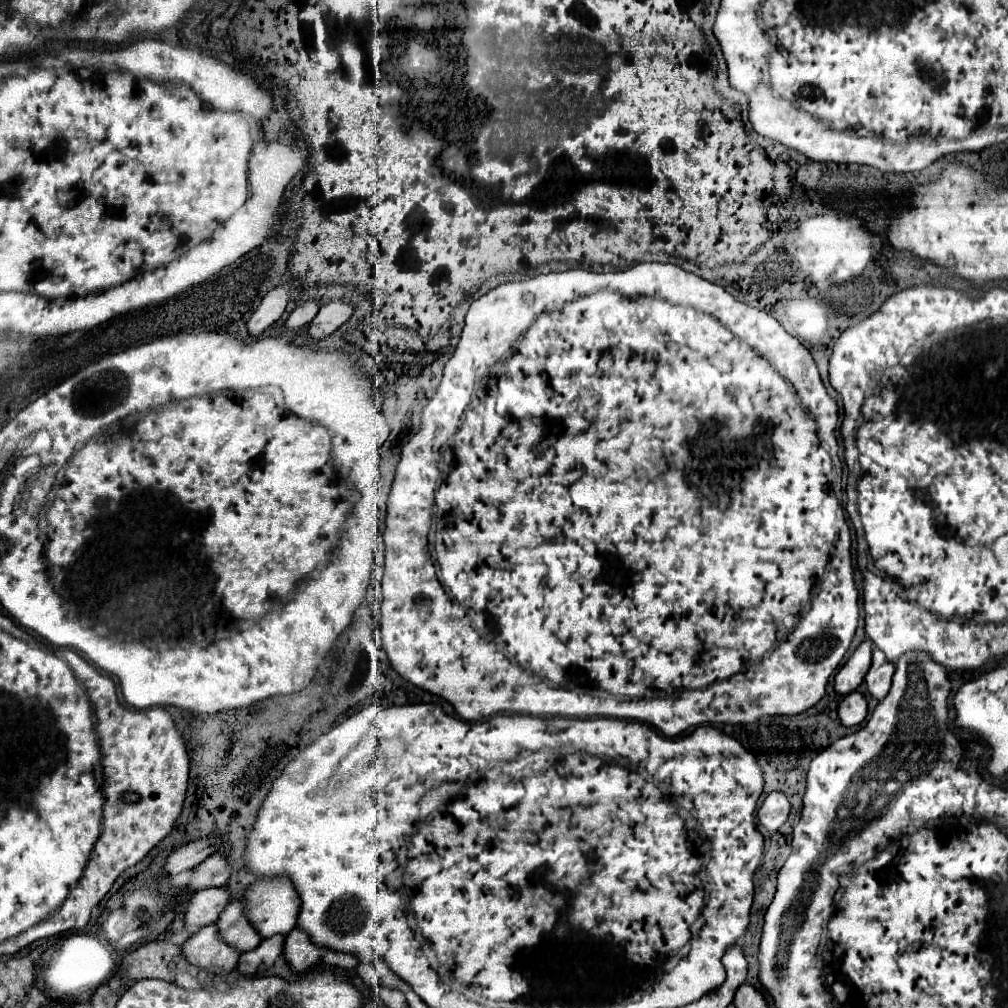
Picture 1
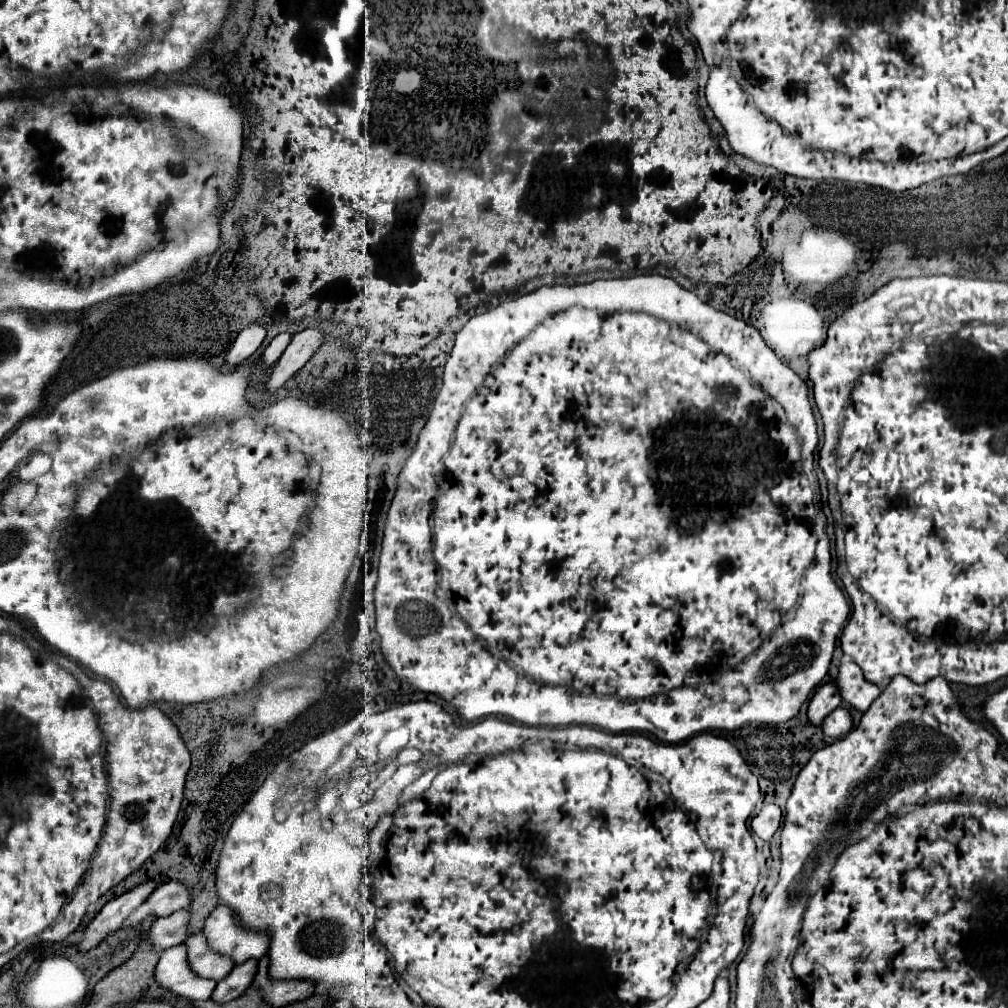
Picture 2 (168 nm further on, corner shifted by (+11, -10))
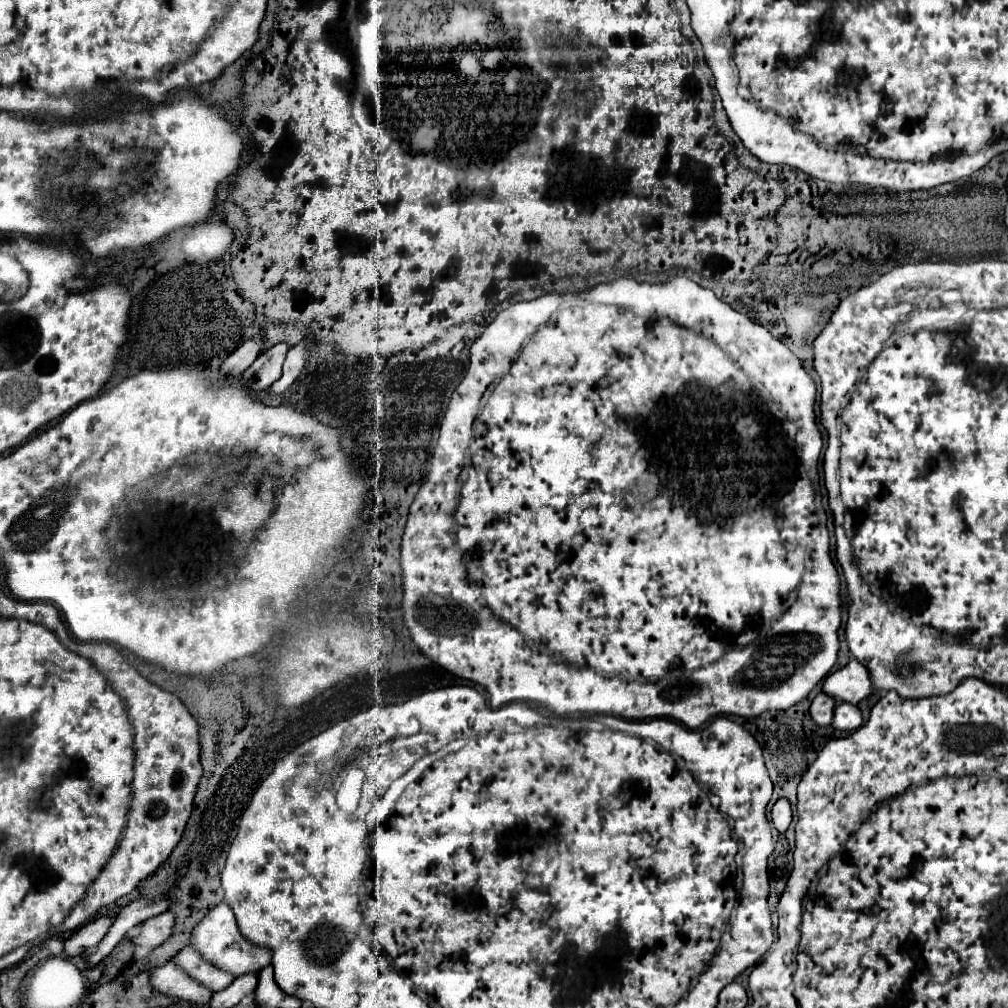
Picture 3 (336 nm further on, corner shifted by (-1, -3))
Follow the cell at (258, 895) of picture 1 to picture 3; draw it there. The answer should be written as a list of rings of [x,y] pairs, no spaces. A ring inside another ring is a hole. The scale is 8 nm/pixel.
[[[219,903],[217,907],[213,907],[205,915],[203,921],[199,921],[199,927],[195,927],[195,931],[191,933],[191,945],[195,947],[195,951],[199,951],[201,957],[205,957],[207,961],[211,961],[215,967],[231,973],[233,977],[247,975],[251,971],[259,973],[263,967],[267,967],[271,963],[271,951],[269,949],[257,947],[257,945],[249,943],[239,933],[233,909],[227,903]]]

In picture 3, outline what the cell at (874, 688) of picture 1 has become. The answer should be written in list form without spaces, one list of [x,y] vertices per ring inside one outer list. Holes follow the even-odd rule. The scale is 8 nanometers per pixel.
[[[851,659],[843,669],[831,673],[823,683],[823,693],[837,701],[857,705],[861,699],[871,695],[875,689],[869,679],[869,671],[857,659]]]

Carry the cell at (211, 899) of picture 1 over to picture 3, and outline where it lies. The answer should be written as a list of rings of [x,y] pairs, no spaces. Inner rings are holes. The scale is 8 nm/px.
[[[165,911],[161,915],[151,917],[145,923],[141,923],[139,935],[133,941],[139,947],[155,949],[155,947],[159,947],[161,943],[167,941],[167,935],[171,935],[173,925],[175,925],[175,915],[171,915],[171,911]]]

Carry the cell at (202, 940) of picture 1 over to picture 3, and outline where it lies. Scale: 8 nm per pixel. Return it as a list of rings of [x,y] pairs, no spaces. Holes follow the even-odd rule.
[[[173,961],[155,969],[151,973],[151,987],[163,995],[185,999],[197,1005],[205,1005],[211,999],[211,991],[195,983],[185,971],[181,971]]]

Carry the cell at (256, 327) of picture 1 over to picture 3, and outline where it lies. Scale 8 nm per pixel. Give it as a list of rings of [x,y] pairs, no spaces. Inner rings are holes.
[[[245,341],[237,351],[233,351],[221,365],[221,375],[241,375],[261,353],[261,341]]]

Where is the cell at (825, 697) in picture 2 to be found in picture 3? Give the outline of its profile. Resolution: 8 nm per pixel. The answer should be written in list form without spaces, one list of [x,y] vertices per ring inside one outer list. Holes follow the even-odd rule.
[[[819,693],[819,695],[811,701],[809,715],[811,715],[811,719],[813,719],[813,723],[815,723],[817,727],[827,727],[827,725],[831,725],[833,709],[835,709],[835,699],[833,699],[833,697],[827,697],[825,693]]]

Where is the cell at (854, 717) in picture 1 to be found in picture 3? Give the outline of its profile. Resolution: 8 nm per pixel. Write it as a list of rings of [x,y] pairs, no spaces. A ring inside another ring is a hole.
[[[839,703],[835,707],[835,715],[833,715],[833,727],[839,731],[855,731],[857,727],[861,727],[861,711],[857,705],[851,703]]]

